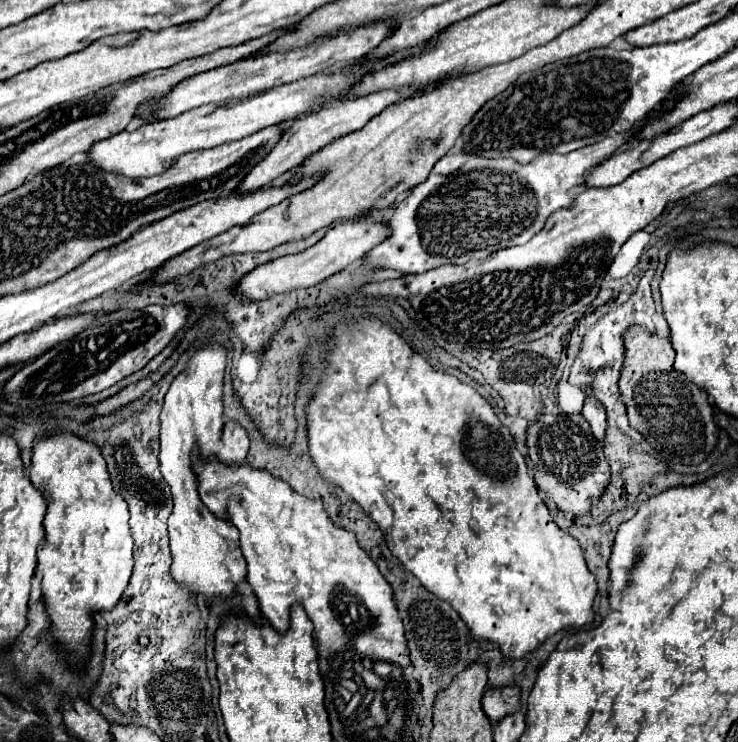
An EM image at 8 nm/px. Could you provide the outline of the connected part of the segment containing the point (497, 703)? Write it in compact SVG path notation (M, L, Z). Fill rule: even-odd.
M502 687L502 689L486 691L486 695L482 699L482 707L484 707L484 713L488 715L490 723L496 725L502 717L518 711L518 701L520 701L518 687Z

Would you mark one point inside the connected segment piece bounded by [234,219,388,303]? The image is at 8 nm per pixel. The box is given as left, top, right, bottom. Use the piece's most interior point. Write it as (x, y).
(349, 240)

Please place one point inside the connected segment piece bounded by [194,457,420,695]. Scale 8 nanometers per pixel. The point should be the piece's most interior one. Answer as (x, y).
(295, 554)

